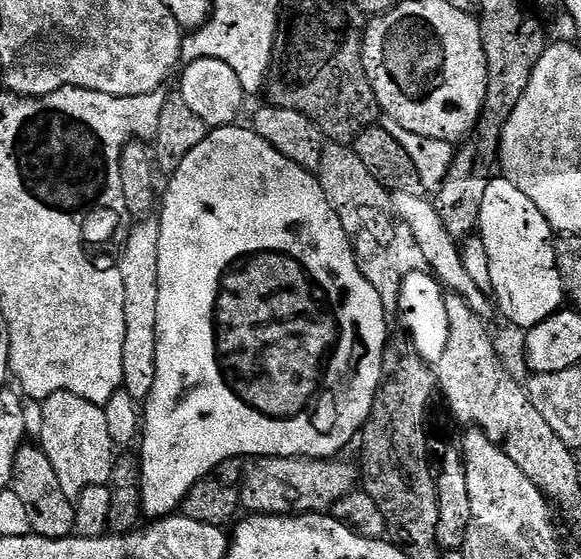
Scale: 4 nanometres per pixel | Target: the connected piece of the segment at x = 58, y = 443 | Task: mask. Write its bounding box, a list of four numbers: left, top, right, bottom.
[38,391,114,500]

